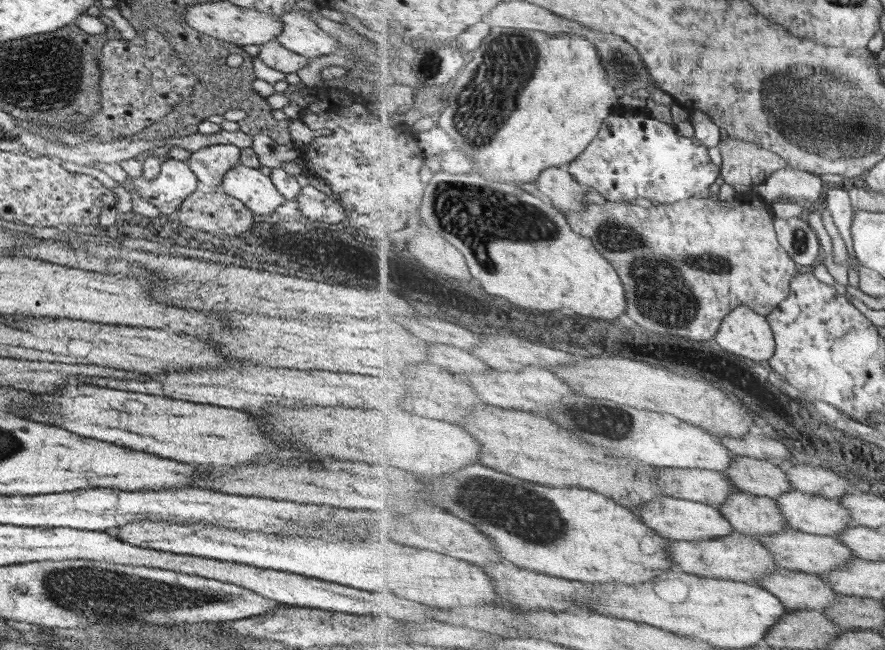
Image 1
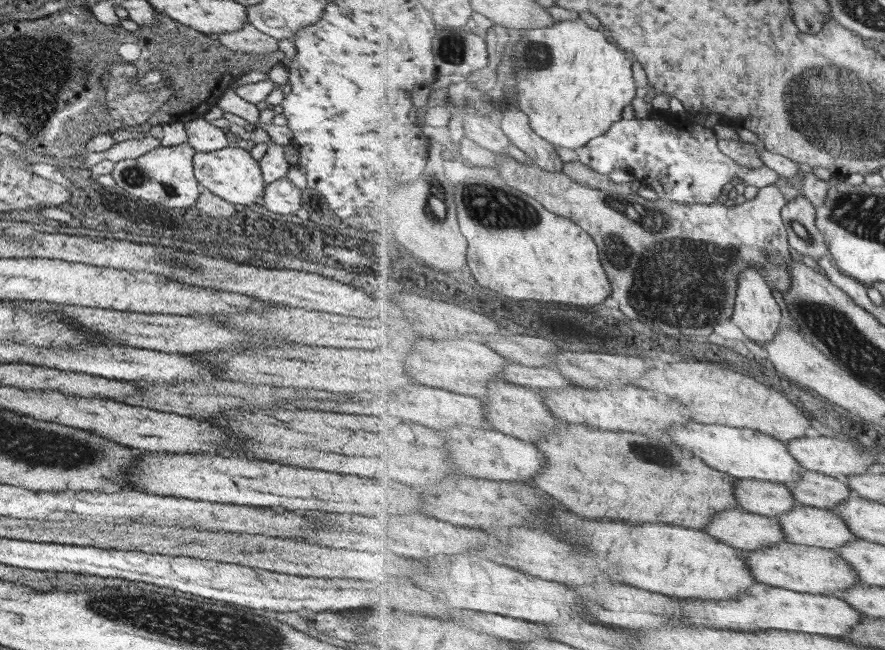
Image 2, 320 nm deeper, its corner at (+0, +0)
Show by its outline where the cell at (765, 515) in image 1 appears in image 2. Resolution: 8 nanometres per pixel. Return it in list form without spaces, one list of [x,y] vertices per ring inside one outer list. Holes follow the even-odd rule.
[[[799,504],[777,518],[786,534],[785,541],[790,543],[837,549],[858,539],[847,521],[832,509]]]

